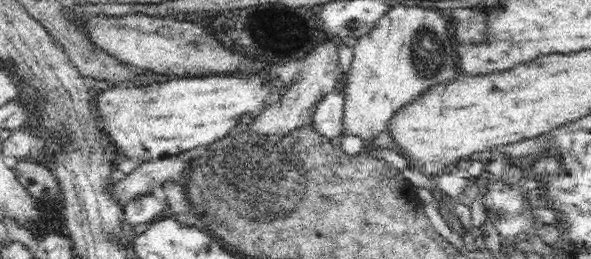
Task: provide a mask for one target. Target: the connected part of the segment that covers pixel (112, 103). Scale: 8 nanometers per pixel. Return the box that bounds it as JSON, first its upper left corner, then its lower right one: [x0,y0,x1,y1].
[96,76,285,162]

